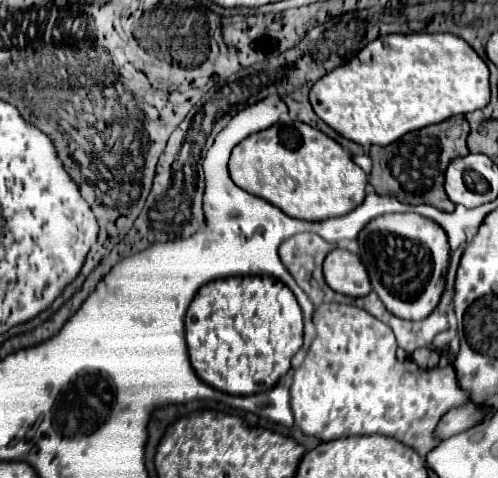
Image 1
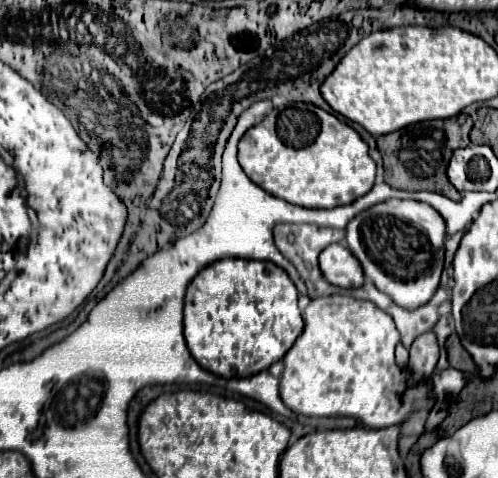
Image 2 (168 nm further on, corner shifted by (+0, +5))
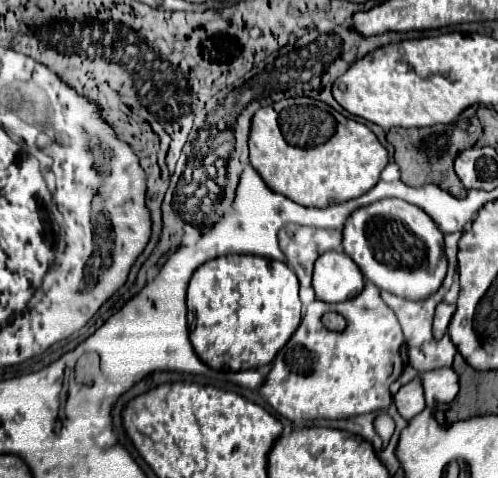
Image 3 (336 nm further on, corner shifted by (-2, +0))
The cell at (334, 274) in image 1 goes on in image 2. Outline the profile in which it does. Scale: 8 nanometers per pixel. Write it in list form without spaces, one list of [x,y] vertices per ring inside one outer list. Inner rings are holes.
[[[333,243],[329,245],[321,255],[319,255],[319,265],[323,271],[323,277],[341,289],[357,289],[363,287],[363,269],[359,265],[359,261],[355,259],[355,255],[339,245]]]

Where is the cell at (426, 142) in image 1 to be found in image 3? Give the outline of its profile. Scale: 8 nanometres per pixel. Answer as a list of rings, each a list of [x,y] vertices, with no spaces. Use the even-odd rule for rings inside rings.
[[[473,120],[473,134],[471,134],[471,124],[443,124],[443,126],[433,126],[433,128],[391,128],[387,132],[387,142],[395,146],[395,162],[401,166],[401,180],[405,184],[413,186],[423,186],[423,184],[435,184],[447,190],[449,194],[457,198],[465,198],[467,190],[461,186],[461,180],[457,178],[453,170],[453,160],[455,156],[473,146],[481,134],[481,126],[477,126],[477,120]]]

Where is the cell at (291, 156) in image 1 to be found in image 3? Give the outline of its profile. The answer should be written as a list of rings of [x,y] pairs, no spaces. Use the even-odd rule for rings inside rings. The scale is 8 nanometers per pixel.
[[[287,98],[257,110],[249,130],[249,162],[271,190],[303,206],[325,208],[369,192],[389,162],[387,148],[361,122],[313,98]]]

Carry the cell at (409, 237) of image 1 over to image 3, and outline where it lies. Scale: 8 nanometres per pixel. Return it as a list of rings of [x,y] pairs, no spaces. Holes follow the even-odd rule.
[[[397,198],[357,208],[343,226],[343,250],[369,282],[411,300],[423,300],[437,292],[447,272],[443,232],[421,208]]]

